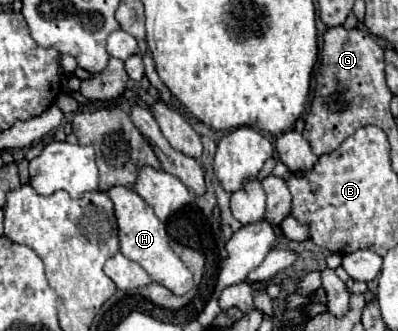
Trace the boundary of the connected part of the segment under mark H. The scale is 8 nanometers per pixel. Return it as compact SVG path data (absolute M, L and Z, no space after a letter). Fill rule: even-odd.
M114 187L110 189L108 197L112 199L114 209L116 209L118 231L120 231L120 253L124 253L124 257L128 257L130 261L136 261L150 275L152 281L156 281L158 285L164 285L174 295L180 297L188 293L194 285L194 277L190 269L182 263L182 259L168 245L166 227L158 221L152 207L128 187Z

